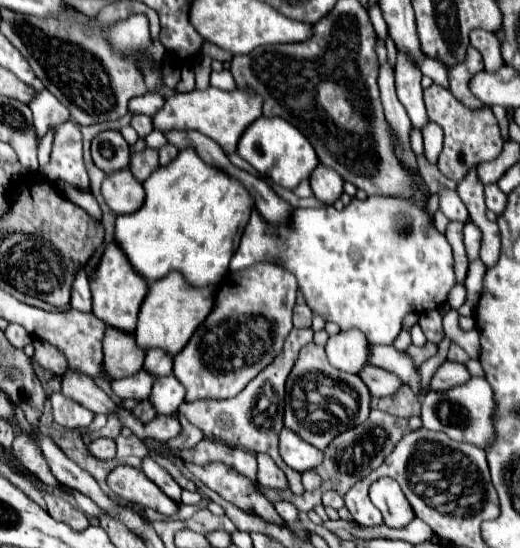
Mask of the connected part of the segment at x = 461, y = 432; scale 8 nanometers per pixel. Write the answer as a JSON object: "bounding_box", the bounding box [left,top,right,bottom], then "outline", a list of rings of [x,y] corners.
{"bounding_box":[421,377,493,447],"outline":[[[471,377],[467,383],[449,391],[429,391],[421,401],[421,421],[429,431],[443,431],[453,441],[487,447],[493,439],[493,391],[483,377]]]}

